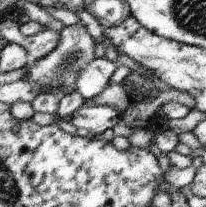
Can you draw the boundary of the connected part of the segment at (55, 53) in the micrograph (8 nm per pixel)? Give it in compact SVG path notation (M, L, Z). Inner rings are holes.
M79 24L64 26L59 32L59 38L54 49L44 54L32 63L24 64L24 76L21 80L35 83L40 88L61 88L67 92L75 89L75 79L77 75L94 59L95 41Z

